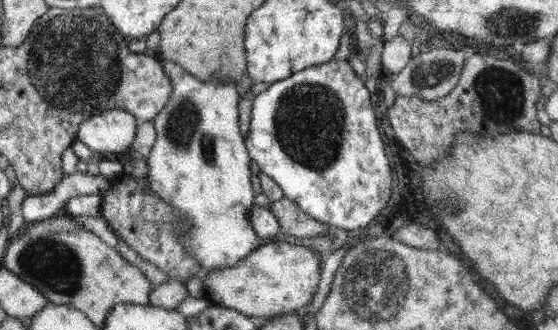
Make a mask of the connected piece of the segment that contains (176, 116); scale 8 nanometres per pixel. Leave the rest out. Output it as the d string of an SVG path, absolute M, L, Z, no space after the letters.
M166 60L161 65L170 79L173 91L153 120L156 138L146 160L149 168L144 176L146 194L156 195L160 202L174 208L174 212L179 215L178 242L201 266L208 270L232 266L261 246L260 238L256 236L249 219L250 210L254 208L254 191L251 184L251 158L238 127L241 94L232 79L210 77L203 81L175 62Z

